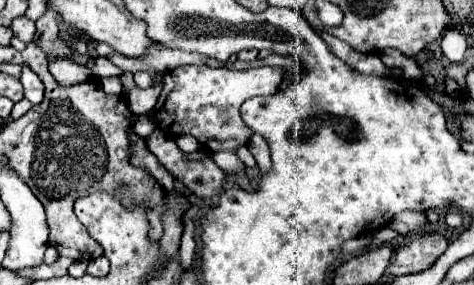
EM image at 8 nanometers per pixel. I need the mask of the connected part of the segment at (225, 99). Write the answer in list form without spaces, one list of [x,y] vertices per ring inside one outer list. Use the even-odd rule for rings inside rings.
[[[205,64],[203,66],[179,66],[163,76],[163,90],[153,108],[153,118],[161,130],[169,130],[169,126],[173,124],[173,136],[181,136],[181,134],[195,136],[197,142],[211,152],[223,152],[223,150],[235,152],[239,146],[245,146],[253,136],[251,128],[241,120],[241,112],[239,112],[241,104],[253,96],[275,94],[279,90],[281,78],[283,78],[283,68],[271,68],[271,66],[251,68],[243,72],[227,70],[227,68],[211,68]]]

